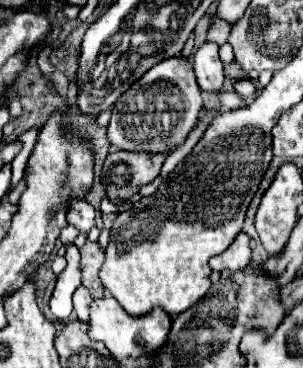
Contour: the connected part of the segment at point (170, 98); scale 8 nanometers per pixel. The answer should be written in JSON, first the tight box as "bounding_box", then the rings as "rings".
{"bounding_box":[108,56,202,154],"rings":[[[170,56],[152,66],[140,80],[136,80],[114,104],[108,124],[108,142],[114,150],[170,154],[184,144],[194,130],[202,110],[202,90],[196,82],[192,60],[184,56]]]}

